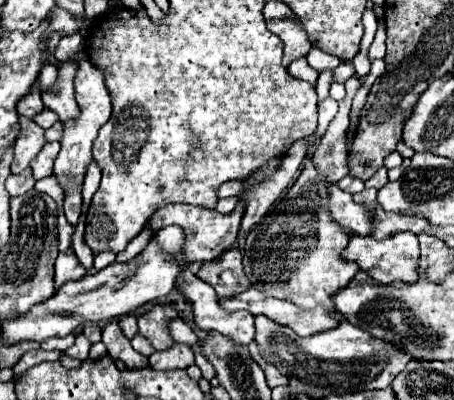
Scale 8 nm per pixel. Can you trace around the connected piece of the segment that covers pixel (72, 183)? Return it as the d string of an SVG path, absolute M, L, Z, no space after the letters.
M76 54L74 58L80 60L80 66L78 66L78 74L76 74L76 82L74 82L74 88L76 88L76 102L82 110L80 118L64 124L64 136L62 136L62 150L54 162L54 176L58 180L58 184L62 184L64 192L66 192L66 198L64 198L64 214L66 214L66 220L76 226L80 218L80 208L82 208L82 182L84 182L84 174L86 174L86 168L92 160L92 144L98 136L98 130L106 124L106 120L110 120L110 114L112 114L112 100L110 100L110 94L108 94L108 88L106 88L106 76L100 68L94 68L94 64L88 62L88 58Z

